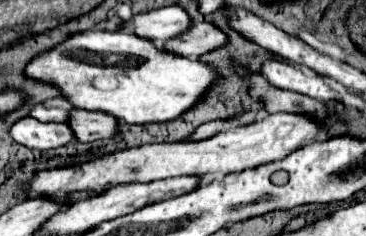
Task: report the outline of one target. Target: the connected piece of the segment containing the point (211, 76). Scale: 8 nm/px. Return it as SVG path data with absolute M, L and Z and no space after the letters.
M93 29L73 35L53 51L35 57L25 73L57 85L73 105L111 113L123 123L173 121L201 103L219 77L213 65L197 57L175 55L135 33Z

